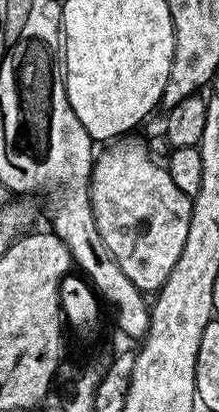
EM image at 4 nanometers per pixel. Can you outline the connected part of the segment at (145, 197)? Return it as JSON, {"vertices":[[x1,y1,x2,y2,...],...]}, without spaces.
{"vertices":[[120,139,109,144,104,154,95,158,92,167,92,182,88,184,88,197,92,200,94,223,98,223,98,235,102,235,110,255,118,259,118,267,130,278,130,283,142,291,159,291,170,279,182,249,186,247,186,231,190,231,192,198,178,191,167,168,156,165,150,159,148,146,143,140]]}

